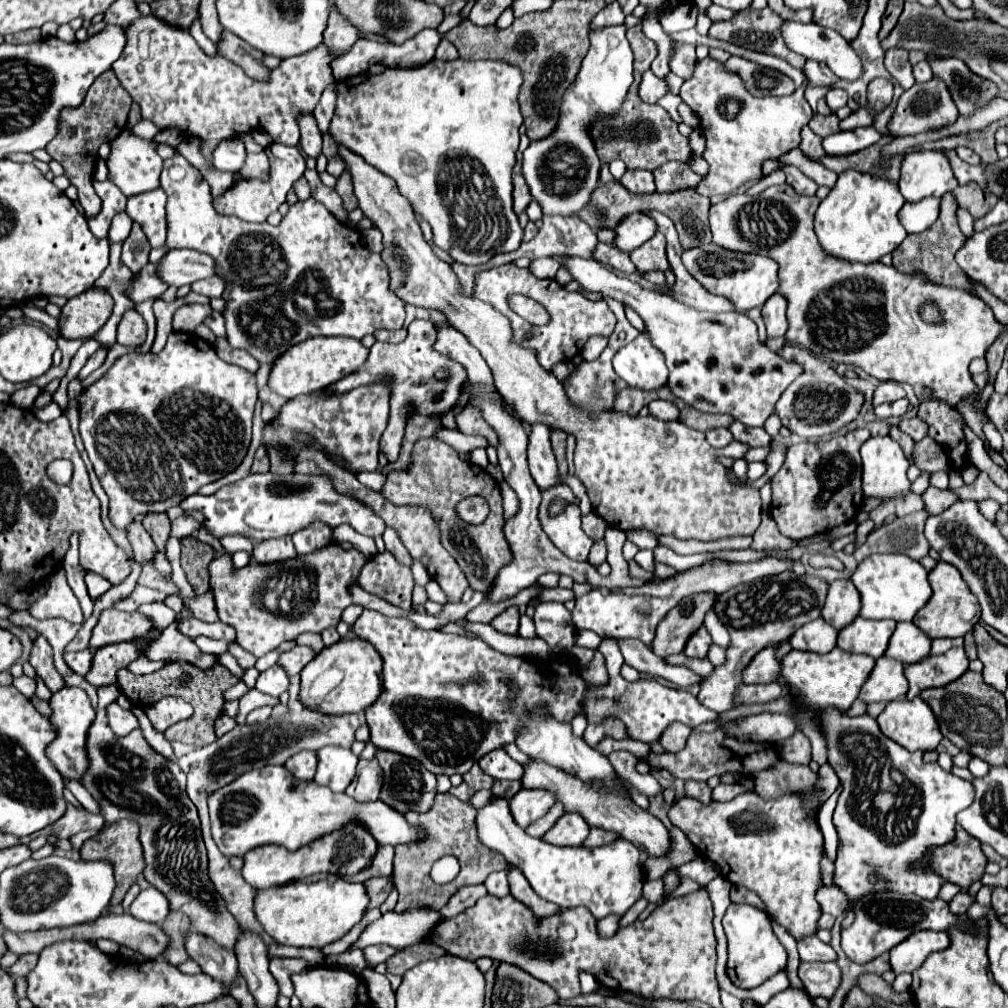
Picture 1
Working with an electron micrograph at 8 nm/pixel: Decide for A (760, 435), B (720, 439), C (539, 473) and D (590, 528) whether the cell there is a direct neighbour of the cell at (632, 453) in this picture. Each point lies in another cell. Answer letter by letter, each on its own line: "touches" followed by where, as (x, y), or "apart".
A: touches (741, 443)
B: touches (712, 445)
C: touches (585, 490)
D: touches (601, 517)

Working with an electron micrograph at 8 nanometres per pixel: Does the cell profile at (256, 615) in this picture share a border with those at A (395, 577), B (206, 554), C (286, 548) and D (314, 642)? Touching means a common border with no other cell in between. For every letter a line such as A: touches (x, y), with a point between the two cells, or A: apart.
A: touches (376, 596)
B: touches (209, 571)
C: touches (274, 562)
D: touches (307, 632)

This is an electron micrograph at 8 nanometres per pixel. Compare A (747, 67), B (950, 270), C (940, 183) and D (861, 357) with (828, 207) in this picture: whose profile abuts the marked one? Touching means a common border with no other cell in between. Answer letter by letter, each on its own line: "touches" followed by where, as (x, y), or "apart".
A: apart
B: touches (900, 243)
C: touches (901, 193)
D: touches (830, 253)

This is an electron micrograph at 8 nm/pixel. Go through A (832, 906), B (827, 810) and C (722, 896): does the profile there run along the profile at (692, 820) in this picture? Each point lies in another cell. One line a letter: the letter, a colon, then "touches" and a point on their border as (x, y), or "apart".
A: touches (816, 899)
B: touches (818, 822)
C: touches (726, 879)

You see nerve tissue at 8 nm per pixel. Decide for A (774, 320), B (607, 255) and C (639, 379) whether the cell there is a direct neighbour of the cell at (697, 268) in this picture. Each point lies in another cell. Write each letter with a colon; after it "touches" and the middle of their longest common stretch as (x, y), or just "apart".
A: touches (768, 298)
B: apart
C: apart

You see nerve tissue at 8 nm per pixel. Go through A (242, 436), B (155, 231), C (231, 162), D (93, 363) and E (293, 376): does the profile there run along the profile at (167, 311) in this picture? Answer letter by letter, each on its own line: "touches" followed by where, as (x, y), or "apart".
A: touches (164, 345)
B: apart
C: apart
D: apart
E: apart

